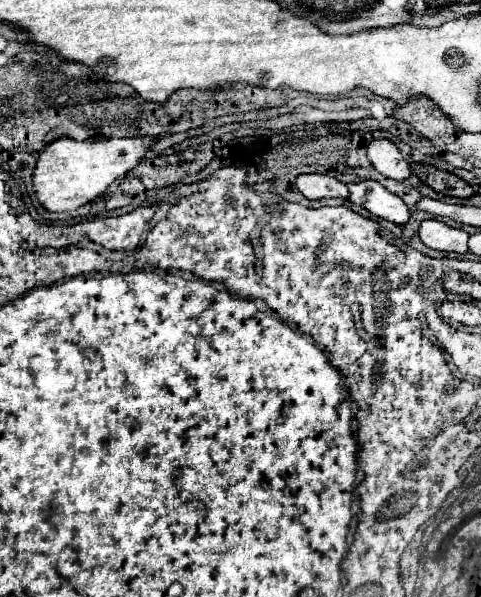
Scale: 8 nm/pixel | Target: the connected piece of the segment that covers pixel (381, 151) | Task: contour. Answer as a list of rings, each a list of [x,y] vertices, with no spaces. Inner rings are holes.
[[[372,140],[368,144],[368,158],[372,166],[386,178],[406,180],[412,174],[408,162],[392,140]]]

